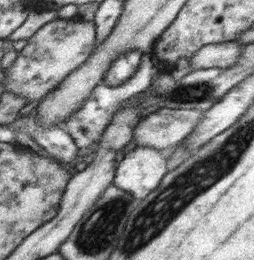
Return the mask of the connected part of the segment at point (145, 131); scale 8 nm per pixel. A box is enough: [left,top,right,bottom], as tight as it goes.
[133,108,202,153]

